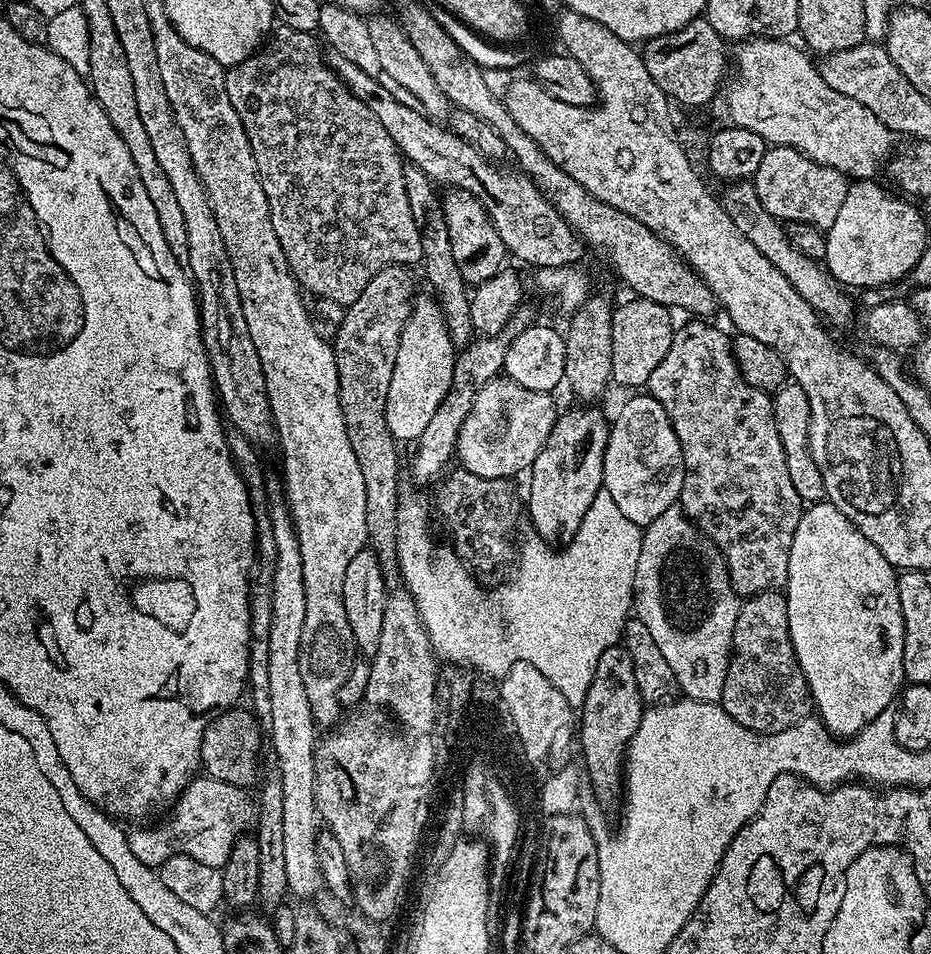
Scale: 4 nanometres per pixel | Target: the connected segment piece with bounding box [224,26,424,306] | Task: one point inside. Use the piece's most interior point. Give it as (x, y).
(340, 212)

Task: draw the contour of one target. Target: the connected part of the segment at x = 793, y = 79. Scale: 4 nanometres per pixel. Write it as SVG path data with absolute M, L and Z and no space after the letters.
M754 36L750 40L741 40L735 45L736 56L734 52L734 72L736 68L736 77L727 81L726 87L722 92L722 100L728 103L728 116L733 125L746 130L754 130L754 134L758 134L764 139L765 144L775 146L781 144L787 148L798 150L802 154L806 154L814 162L822 165L828 165L842 173L842 175L855 180L871 180L877 174L876 171L881 171L882 165L893 155L892 139L894 133L891 128L888 128L874 114L870 114L870 110L866 110L866 106L862 106L862 102L854 102L854 98L846 98L846 94L838 94L838 90L834 90L834 86L828 85L826 78L822 78L819 67L814 63L813 57L799 43L791 44L793 41L788 38L773 38L771 36Z

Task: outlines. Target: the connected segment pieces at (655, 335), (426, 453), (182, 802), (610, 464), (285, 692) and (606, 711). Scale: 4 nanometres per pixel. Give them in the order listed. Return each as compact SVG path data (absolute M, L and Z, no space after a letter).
M631 299L625 304L617 303L612 313L612 380L634 388L630 390L636 390L647 385L650 374L658 370L658 362L666 358L666 350L670 350L674 323L672 324L673 313L664 305L653 300Z
M521 306L497 336L480 336L473 339L468 347L459 351L454 362L450 390L446 390L446 398L442 398L442 406L438 406L438 410L434 410L434 418L430 418L430 423L426 425L426 430L422 430L417 441L416 458L412 462L414 475L426 480L434 477L440 471L443 473L449 467L449 465L447 466L448 459L451 461L456 454L458 430L462 428L462 422L466 422L466 414L470 414L478 390L482 390L482 386L486 386L486 382L490 382L495 376L503 373L506 350L510 346L510 342L514 342L514 338L518 338L518 334L522 334L522 330L532 327L533 323L534 317L532 317L531 310L528 309L528 306Z
M196 778L189 783L171 805L172 813L161 824L152 824L149 828L136 826L128 832L128 845L130 850L134 850L134 858L138 858L138 862L159 869L166 858L186 854L194 858L194 862L223 869L234 842L257 823L257 801L252 796L248 797L245 789L230 782L203 779Z
M646 392L631 396L634 397L621 406L609 427L606 454L603 460L604 487L610 490L610 496L617 503L618 510L625 514L630 522L646 528L679 501L685 482L684 455L681 452L680 439L674 434L673 424L662 404Z
M273 499L268 504L269 520L273 524L275 549L277 550L276 561L272 569L272 588L270 587L270 595L272 600L272 617L270 618L270 632L269 632L269 666L267 671L270 678L270 701L271 711L268 720L266 721L266 728L272 731L272 750L276 754L276 766L278 775L282 784L283 795L283 811L282 811L282 829L283 841L285 843L286 852L286 878L288 879L288 892L293 896L310 896L317 888L321 887L321 873L318 860L318 854L315 852L316 835L318 831L318 813L316 810L316 795L314 794L314 786L316 785L316 746L318 743L318 725L316 719L312 716L312 707L310 706L310 698L306 698L306 685L302 682L302 670L298 666L298 654L302 646L302 625L306 623L306 586L302 582L302 550L298 546L298 538L296 537L296 523L292 520L292 513L288 510L288 505L283 499Z
M617 646L608 648L598 658L598 666L594 670L594 678L590 682L590 690L586 694L584 703L578 712L578 752L584 755L583 771L586 780L592 783L592 788L604 800L612 800L622 792L622 777L626 772L626 753L628 744L634 738L634 734L640 725L640 719L644 717L646 702L640 696L638 682L634 674L634 662L627 648Z

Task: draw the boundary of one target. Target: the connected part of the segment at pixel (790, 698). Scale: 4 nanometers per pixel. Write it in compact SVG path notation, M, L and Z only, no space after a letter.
M783 591L749 595L740 605L731 639L732 657L719 703L735 720L749 726L787 728L790 721L809 715L813 702L788 633L788 597Z

